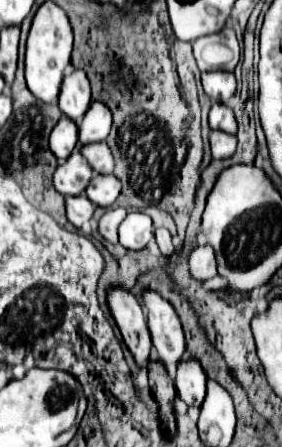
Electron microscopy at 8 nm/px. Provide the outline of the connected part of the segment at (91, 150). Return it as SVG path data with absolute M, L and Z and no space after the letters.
M89 143L89 145L83 145L81 147L81 153L85 155L85 159L89 161L91 169L97 171L97 173L113 173L113 167L115 167L115 161L113 161L113 155L111 155L111 149L107 143Z

